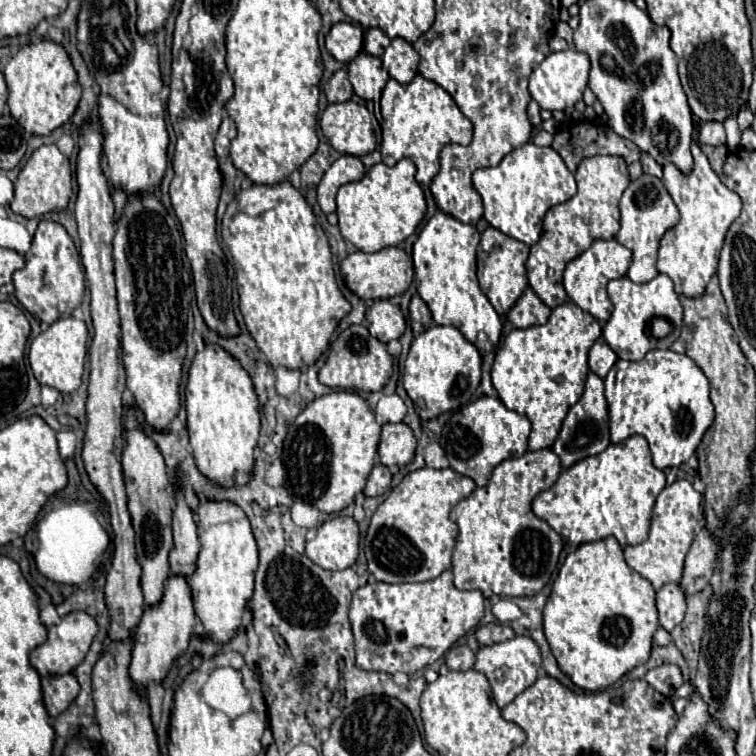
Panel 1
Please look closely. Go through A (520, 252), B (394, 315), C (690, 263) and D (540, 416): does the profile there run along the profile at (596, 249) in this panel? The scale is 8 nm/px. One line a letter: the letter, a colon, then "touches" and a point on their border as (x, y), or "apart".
A: apart
B: apart
C: apart
D: touches (585, 311)

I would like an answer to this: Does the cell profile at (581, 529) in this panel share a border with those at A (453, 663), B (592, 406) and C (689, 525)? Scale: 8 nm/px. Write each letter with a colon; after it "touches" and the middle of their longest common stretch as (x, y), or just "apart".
A: apart
B: touches (587, 455)
C: touches (650, 521)

